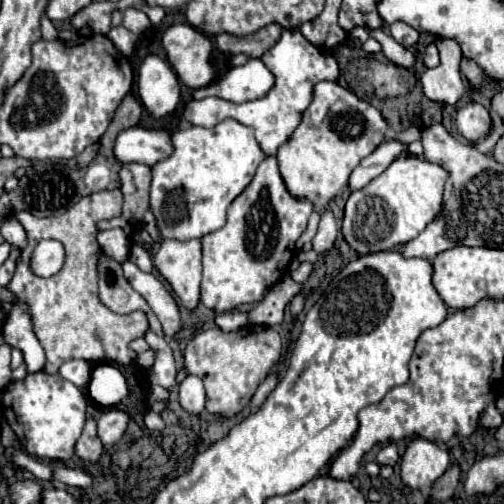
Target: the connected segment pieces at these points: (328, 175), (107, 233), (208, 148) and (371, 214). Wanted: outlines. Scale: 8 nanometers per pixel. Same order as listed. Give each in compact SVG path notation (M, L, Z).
M319 82L313 90L313 100L301 114L299 126L289 140L277 150L277 162L287 190L297 198L307 198L323 212L331 198L343 192L353 168L367 158L387 136L387 122L381 112L369 102L357 98L351 90L337 82Z
M113 228L113 230L101 230L97 234L97 242L101 246L101 250L119 260L119 262L125 262L127 256L129 256L129 250L131 250L131 240L129 236L125 234L125 230L119 230L119 228Z
M225 118L213 128L189 126L185 130L177 130L171 136L173 154L153 166L153 182L151 182L151 212L157 220L157 228L161 236L167 240L187 242L191 238L203 238L225 224L225 212L229 204L249 186L255 176L257 166L265 160L265 154L255 140L255 130L235 122L233 118Z
M409 154L409 156L401 156L393 160L389 168L377 178L373 178L363 190L349 194L347 204L345 204L345 218L343 218L345 240L359 254L381 252L381 250L407 244L409 240L419 236L419 232L437 216L437 212L441 212L441 196L443 196L445 180L447 180L447 172L439 164L431 164L425 158Z

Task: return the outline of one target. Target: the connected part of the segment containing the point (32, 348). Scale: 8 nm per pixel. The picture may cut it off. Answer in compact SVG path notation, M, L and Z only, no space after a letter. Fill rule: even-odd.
M23 302L13 304L9 318L3 326L3 338L9 346L15 346L23 352L29 372L39 372L43 368L45 352L33 332L31 314L29 314L27 304L23 304Z

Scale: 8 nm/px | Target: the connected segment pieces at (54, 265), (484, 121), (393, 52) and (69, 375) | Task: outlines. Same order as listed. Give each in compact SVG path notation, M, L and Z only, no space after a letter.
M41 240L33 252L31 270L37 276L53 276L63 268L65 262L65 248L57 240Z
M471 102L457 112L457 130L469 142L485 138L489 134L489 128L491 128L489 112L481 104Z
M369 30L369 32L371 32L371 36L377 42L381 42L383 54L385 54L387 60L391 60L393 64L403 66L403 68L411 68L415 64L415 56L405 46L401 46L399 42L395 42L395 38L383 34L383 30Z
M69 360L63 364L61 368L61 374L65 380L73 382L75 386L83 388L89 384L91 380L91 364L85 362L85 360Z

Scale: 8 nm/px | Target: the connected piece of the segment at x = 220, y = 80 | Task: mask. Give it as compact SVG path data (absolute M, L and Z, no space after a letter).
M251 58L243 66L231 66L211 84L195 90L195 98L219 96L231 102L247 102L261 98L273 86L273 74L259 58Z

